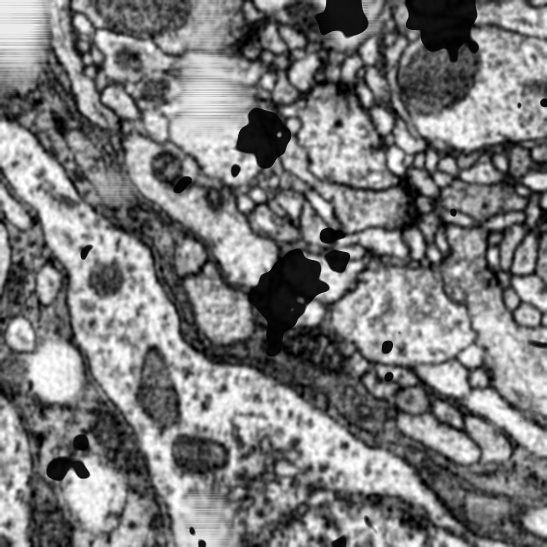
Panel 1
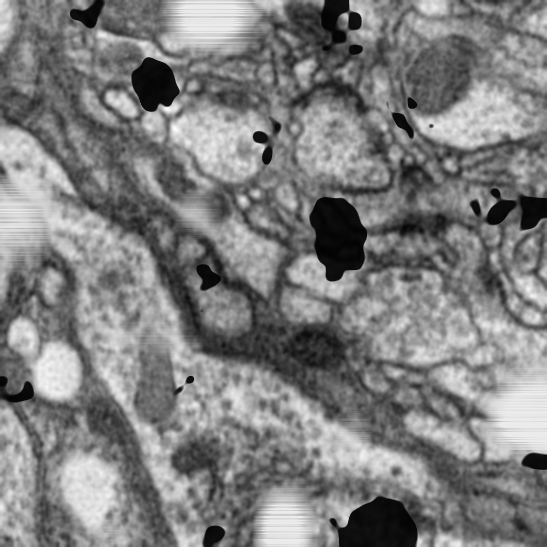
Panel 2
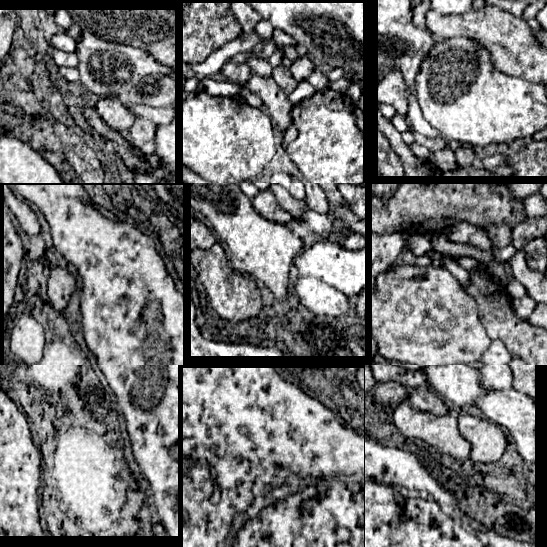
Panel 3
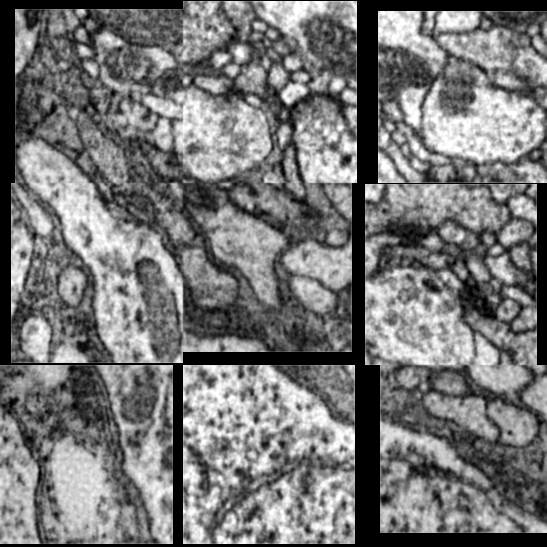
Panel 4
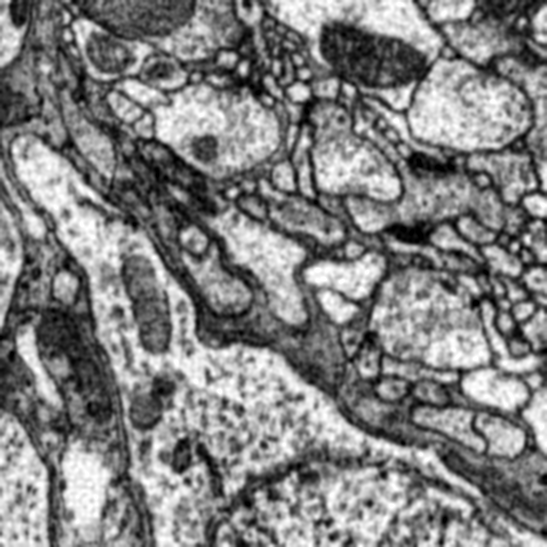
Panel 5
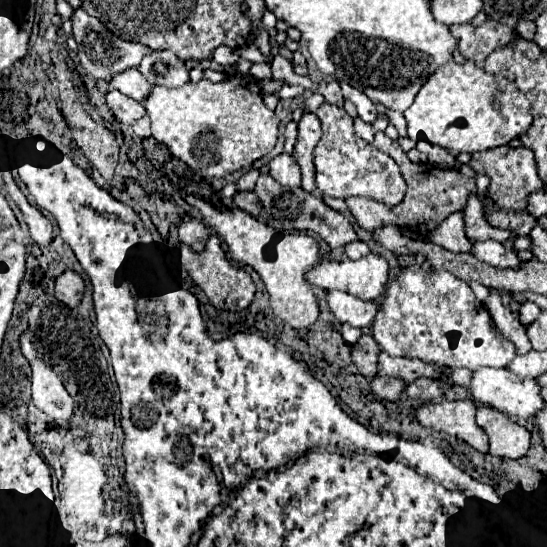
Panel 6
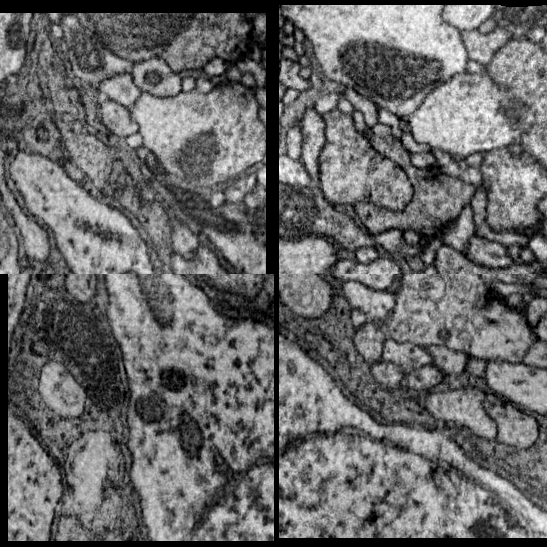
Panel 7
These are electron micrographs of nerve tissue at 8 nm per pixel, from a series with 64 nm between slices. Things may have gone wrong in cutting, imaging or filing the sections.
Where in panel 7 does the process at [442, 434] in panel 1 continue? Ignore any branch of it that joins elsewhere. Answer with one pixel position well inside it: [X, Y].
[465, 407]

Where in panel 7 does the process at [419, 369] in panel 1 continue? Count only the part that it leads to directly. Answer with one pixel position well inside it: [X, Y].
[529, 387]

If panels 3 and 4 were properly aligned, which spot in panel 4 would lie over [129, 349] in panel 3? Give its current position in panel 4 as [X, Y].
[136, 345]

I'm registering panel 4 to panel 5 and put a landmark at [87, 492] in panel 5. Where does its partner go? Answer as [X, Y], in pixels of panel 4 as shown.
[77, 488]

